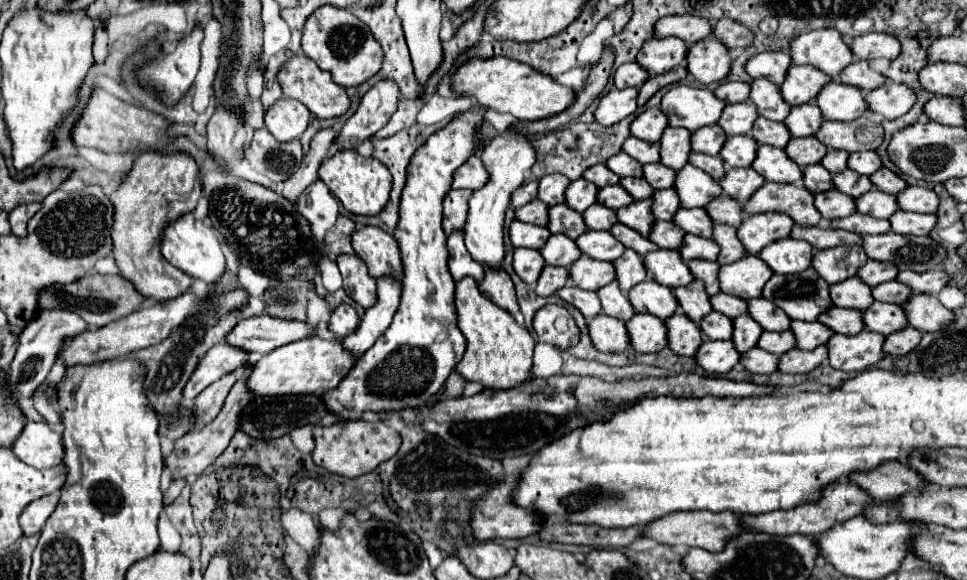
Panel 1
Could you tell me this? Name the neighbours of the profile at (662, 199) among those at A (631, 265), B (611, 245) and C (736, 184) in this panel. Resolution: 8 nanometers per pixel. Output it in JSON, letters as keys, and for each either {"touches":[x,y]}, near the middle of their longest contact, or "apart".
{"A":"apart","B":"apart","C":"apart"}

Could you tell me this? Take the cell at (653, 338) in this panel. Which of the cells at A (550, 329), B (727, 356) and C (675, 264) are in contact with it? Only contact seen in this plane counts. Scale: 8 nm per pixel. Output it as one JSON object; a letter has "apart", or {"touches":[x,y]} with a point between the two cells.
{"A":"apart","B":"apart","C":"apart"}

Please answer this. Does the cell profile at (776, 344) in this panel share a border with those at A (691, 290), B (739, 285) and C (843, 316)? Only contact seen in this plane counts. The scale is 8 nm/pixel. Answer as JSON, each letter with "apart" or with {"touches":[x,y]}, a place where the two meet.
{"A":"apart","B":"apart","C":"apart"}

